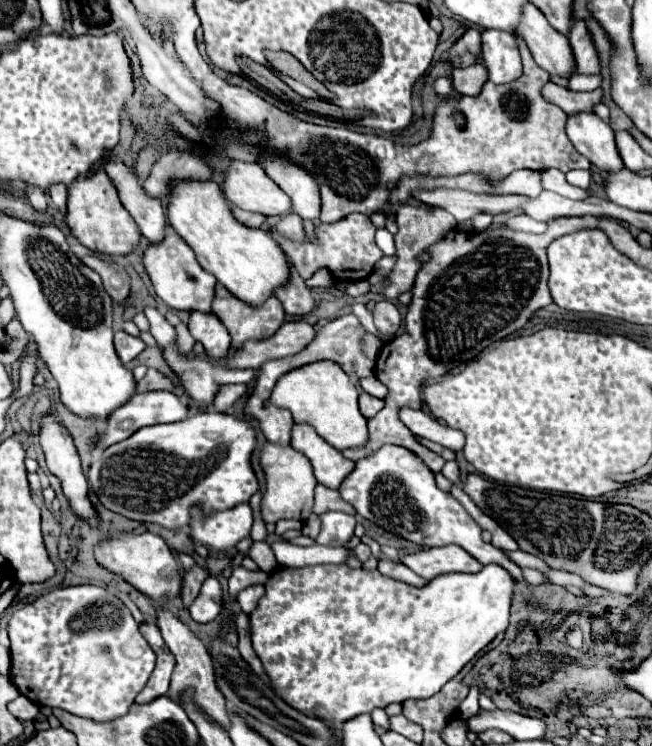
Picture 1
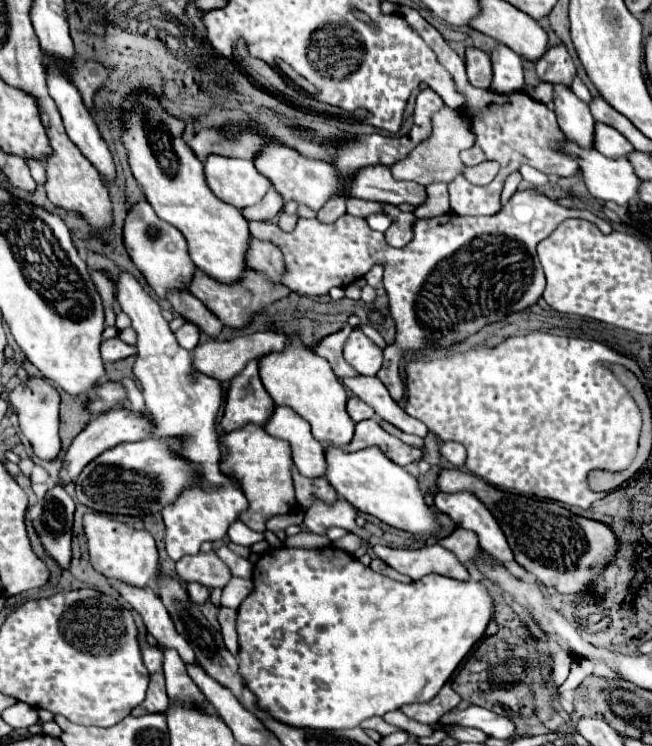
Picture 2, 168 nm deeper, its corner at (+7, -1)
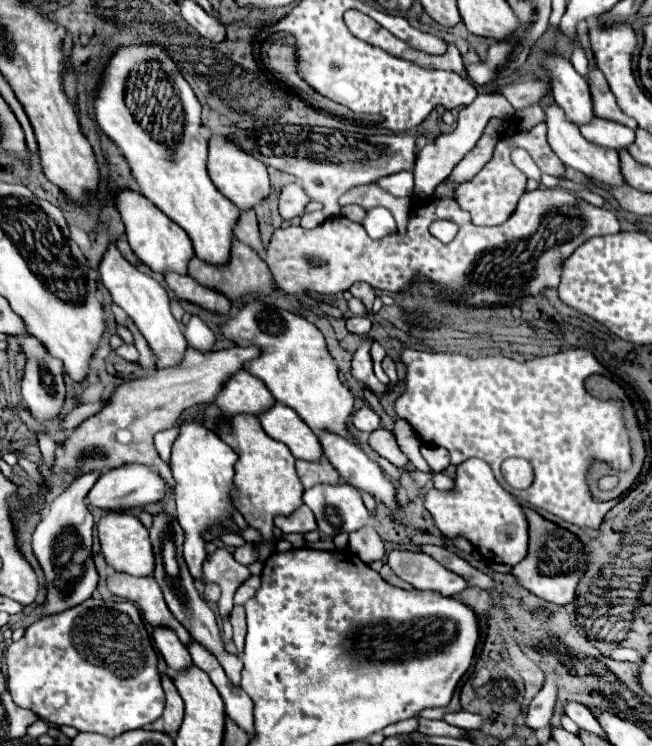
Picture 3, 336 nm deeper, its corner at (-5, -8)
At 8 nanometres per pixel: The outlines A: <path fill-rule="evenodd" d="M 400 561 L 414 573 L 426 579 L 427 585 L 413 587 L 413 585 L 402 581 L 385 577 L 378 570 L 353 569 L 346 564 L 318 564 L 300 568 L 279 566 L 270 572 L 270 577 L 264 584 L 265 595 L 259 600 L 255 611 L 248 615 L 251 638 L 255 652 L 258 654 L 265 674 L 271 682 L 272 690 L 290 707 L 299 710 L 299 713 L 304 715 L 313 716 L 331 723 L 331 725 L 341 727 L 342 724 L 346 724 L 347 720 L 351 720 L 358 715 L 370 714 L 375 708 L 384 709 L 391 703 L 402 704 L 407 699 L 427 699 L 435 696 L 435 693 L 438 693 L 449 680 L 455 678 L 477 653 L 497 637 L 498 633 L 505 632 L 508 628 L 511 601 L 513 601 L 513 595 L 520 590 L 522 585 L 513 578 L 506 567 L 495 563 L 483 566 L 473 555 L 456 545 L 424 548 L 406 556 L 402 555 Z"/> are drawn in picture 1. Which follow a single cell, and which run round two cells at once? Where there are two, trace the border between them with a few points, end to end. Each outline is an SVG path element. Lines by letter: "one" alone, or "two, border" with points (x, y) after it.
A: two, border (484, 566), (476, 572), (454, 571), (439, 575), (428, 581)

